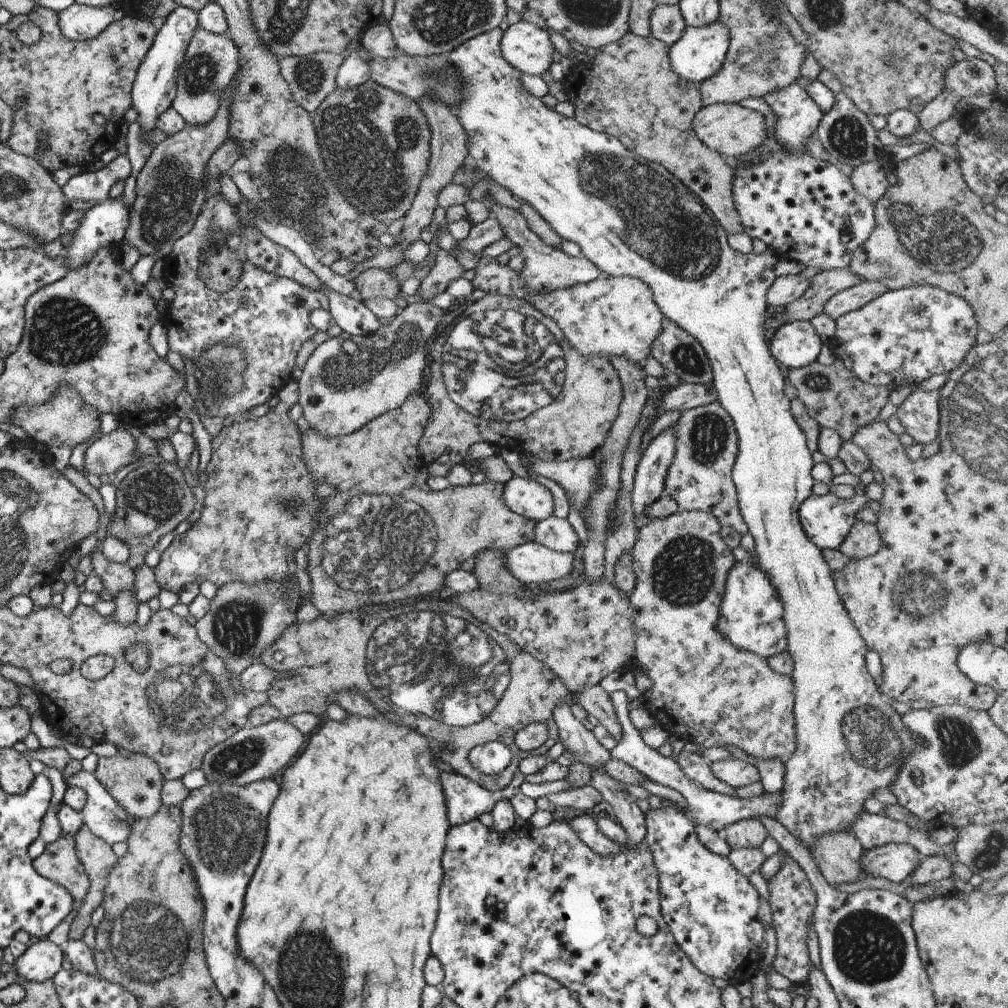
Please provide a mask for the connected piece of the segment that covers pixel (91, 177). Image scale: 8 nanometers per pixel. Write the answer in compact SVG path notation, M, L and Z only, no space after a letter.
M126 155L118 156L94 172L83 170L79 175L69 178L60 188L66 201L80 200L81 202L97 202L108 198L108 191L117 180L129 176L131 166Z

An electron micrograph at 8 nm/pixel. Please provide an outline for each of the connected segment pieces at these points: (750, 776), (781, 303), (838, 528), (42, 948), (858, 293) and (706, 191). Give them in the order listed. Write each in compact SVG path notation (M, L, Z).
M727 758L712 763L708 762L708 764L713 776L733 788L733 790L761 781L757 770L747 762Z
M800 274L774 278L773 283L765 294L765 303L768 308L784 308L794 302L807 289L809 279Z
M864 492L849 499L837 499L831 494L809 496L798 509L798 520L806 538L820 551L838 550L855 522L854 514L861 507L867 507Z
M43 938L27 947L13 966L21 979L39 983L52 979L65 964L62 948Z
M861 280L849 289L827 294L827 300L819 313L822 312L834 322L839 316L864 306L886 291L887 288L877 282Z
M628 31L619 40L597 49L596 56L587 64L572 66L569 80L563 80L563 88L567 92L566 101L575 107L572 118L578 124L614 137L633 155L659 164L709 210L726 234L743 231L730 192L732 166L715 150L705 147L693 133L693 118L702 108L698 88L692 83L687 84L670 70L668 47L664 43L651 36L639 37Z

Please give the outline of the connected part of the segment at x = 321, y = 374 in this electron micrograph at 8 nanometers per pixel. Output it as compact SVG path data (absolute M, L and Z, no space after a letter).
M425 302L409 304L373 335L355 339L338 336L319 344L307 358L301 376L295 380L298 387L296 404L309 429L329 437L349 435L377 416L398 408L408 395L420 392L425 380L428 346L443 313L444 310Z

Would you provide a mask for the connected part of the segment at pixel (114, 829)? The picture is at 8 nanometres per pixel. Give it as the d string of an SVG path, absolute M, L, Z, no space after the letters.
M81 770L73 777L68 777L65 782L66 785L83 790L86 804L80 811L82 825L95 837L101 838L110 846L125 841L129 837L128 815L102 788L102 785L95 779L94 774Z

